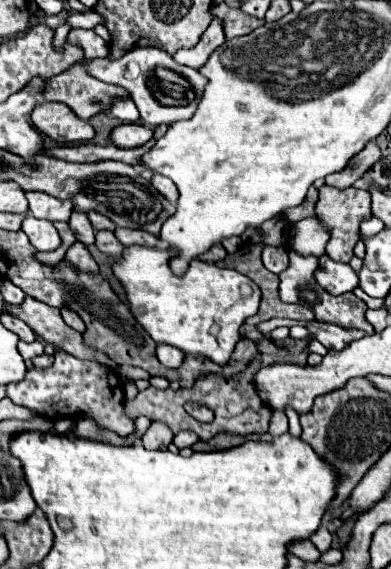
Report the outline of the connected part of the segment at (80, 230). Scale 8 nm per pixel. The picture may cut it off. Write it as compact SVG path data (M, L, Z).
M73 211L71 219L69 219L69 227L71 227L71 231L73 231L73 235L75 235L77 241L81 241L85 245L95 243L95 229L89 225L87 215Z

